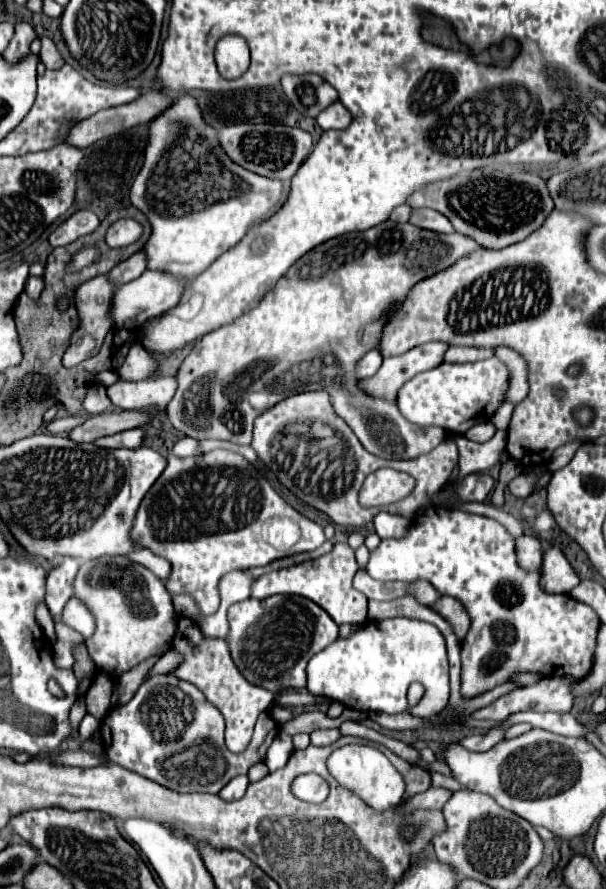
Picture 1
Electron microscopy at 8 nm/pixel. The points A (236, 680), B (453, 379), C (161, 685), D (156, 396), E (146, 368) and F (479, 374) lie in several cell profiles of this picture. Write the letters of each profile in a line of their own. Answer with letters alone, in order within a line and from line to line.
A
B F
C
D
E

